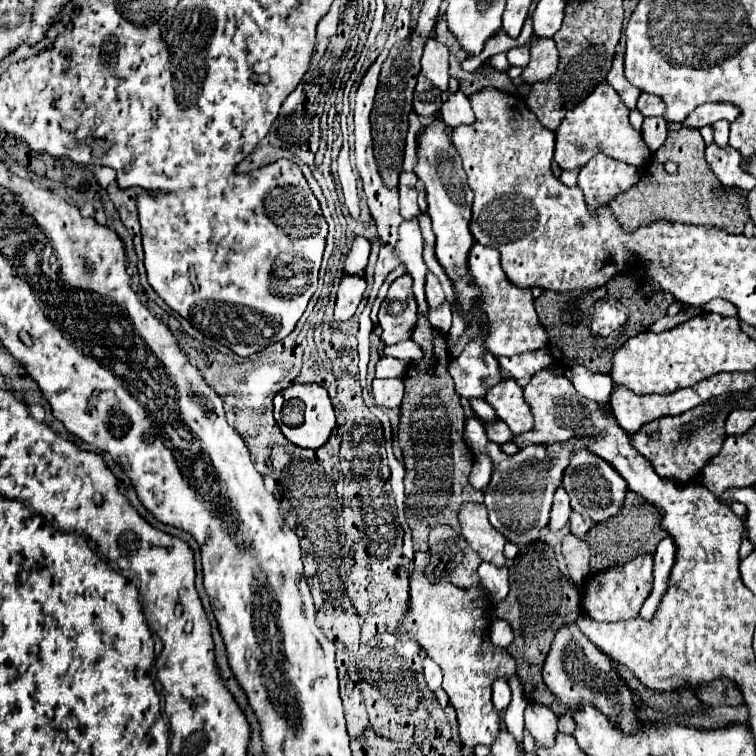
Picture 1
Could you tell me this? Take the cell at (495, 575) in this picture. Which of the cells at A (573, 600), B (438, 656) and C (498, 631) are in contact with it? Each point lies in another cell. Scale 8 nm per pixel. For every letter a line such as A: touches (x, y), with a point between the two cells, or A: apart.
A: touches (508, 587)
B: touches (487, 592)
C: apart

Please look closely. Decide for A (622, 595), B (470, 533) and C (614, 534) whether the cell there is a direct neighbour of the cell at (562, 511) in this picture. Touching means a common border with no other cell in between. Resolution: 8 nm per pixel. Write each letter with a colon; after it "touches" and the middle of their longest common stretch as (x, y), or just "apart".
A: apart
B: apart
C: apart

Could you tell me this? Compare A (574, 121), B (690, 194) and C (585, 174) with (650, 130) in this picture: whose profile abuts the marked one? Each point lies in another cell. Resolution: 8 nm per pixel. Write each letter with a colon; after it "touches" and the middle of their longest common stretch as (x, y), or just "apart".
A: touches (644, 141)
B: touches (663, 142)
C: apart

